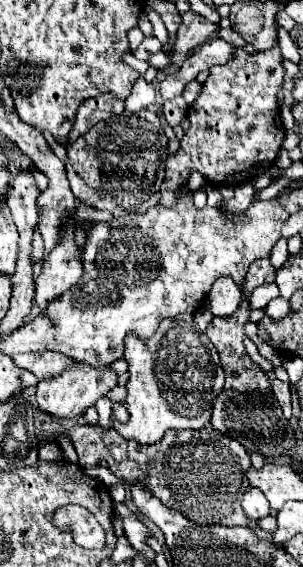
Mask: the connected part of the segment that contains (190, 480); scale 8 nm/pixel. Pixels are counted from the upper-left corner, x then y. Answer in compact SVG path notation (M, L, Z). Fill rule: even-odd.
M113 424L109 430L101 426L73 426L69 430L73 446L83 468L99 466L105 458L111 472L127 484L143 482L143 488L159 498L165 506L179 510L185 518L195 524L223 524L223 526L245 526L251 528L261 540L273 542L273 534L259 526L259 520L245 516L241 508L241 496L245 494L247 470L251 466L247 450L231 436L221 434L221 446L215 448L193 448L193 430L169 430L159 442L141 446L135 440L117 438Z

